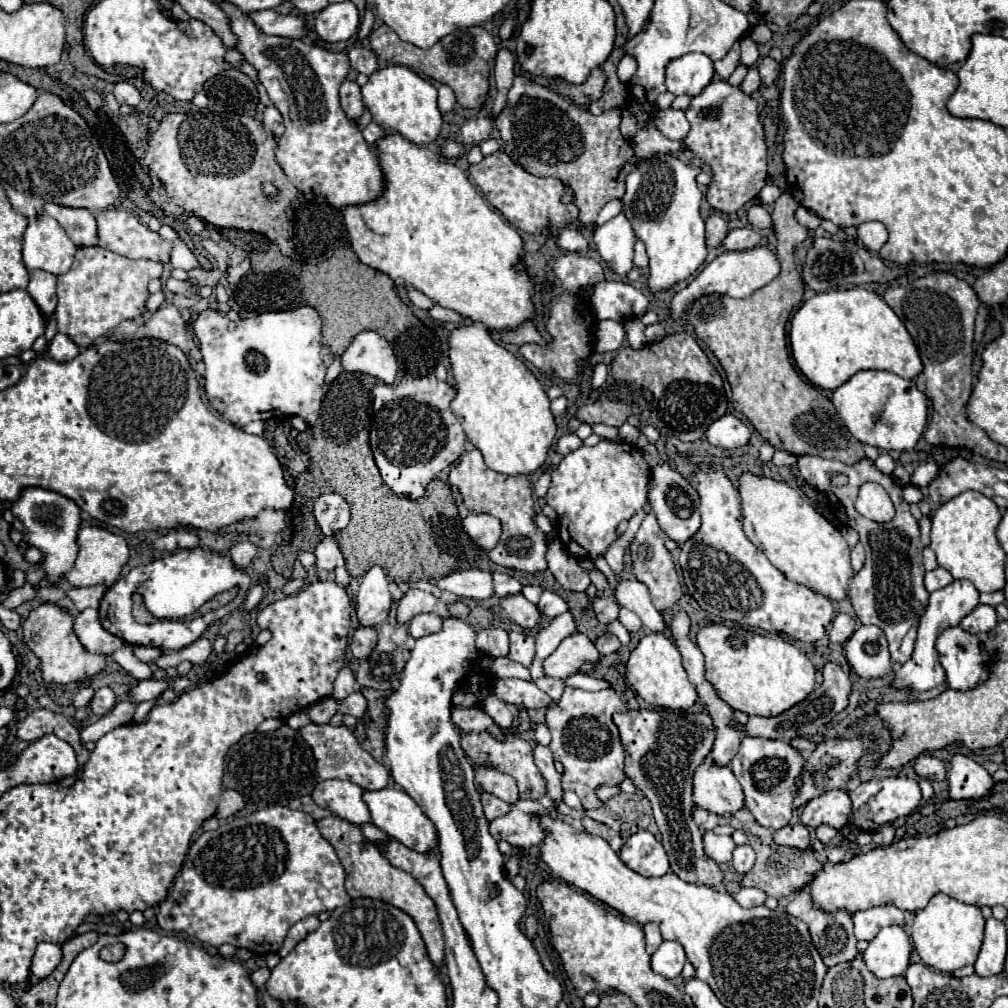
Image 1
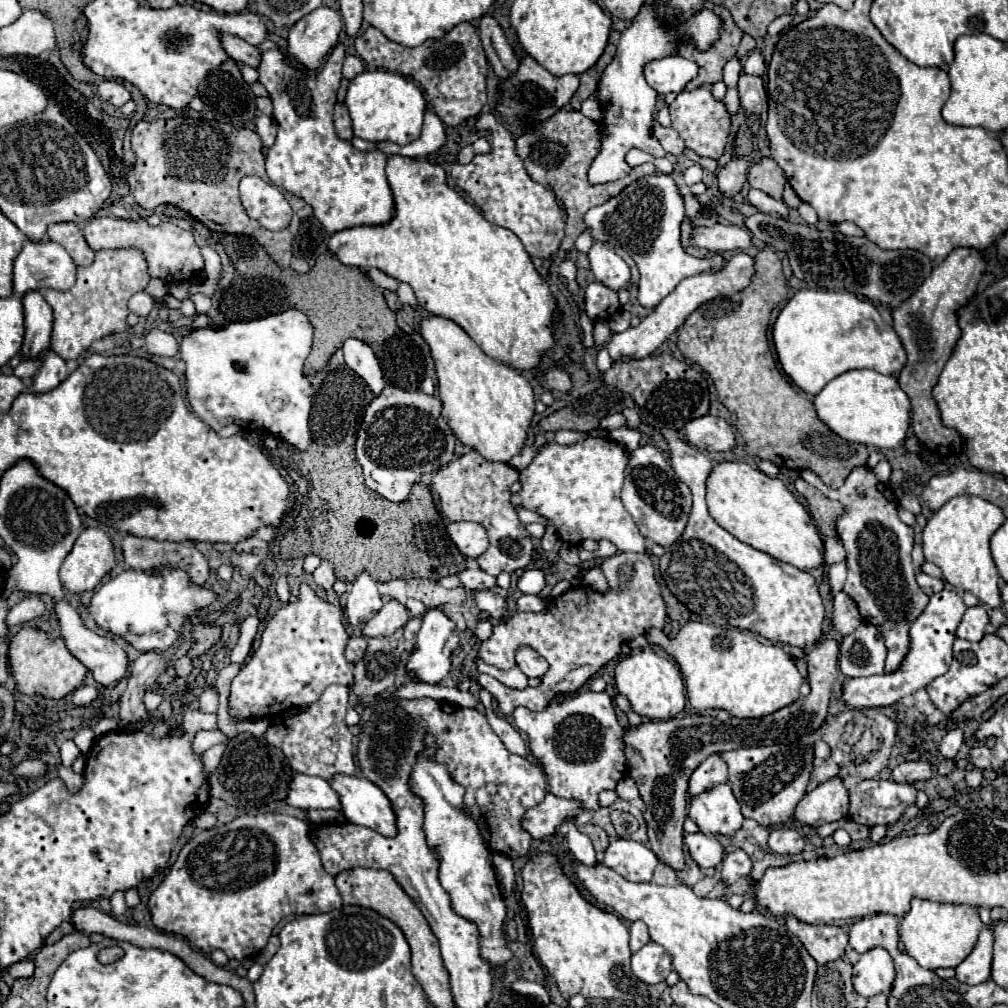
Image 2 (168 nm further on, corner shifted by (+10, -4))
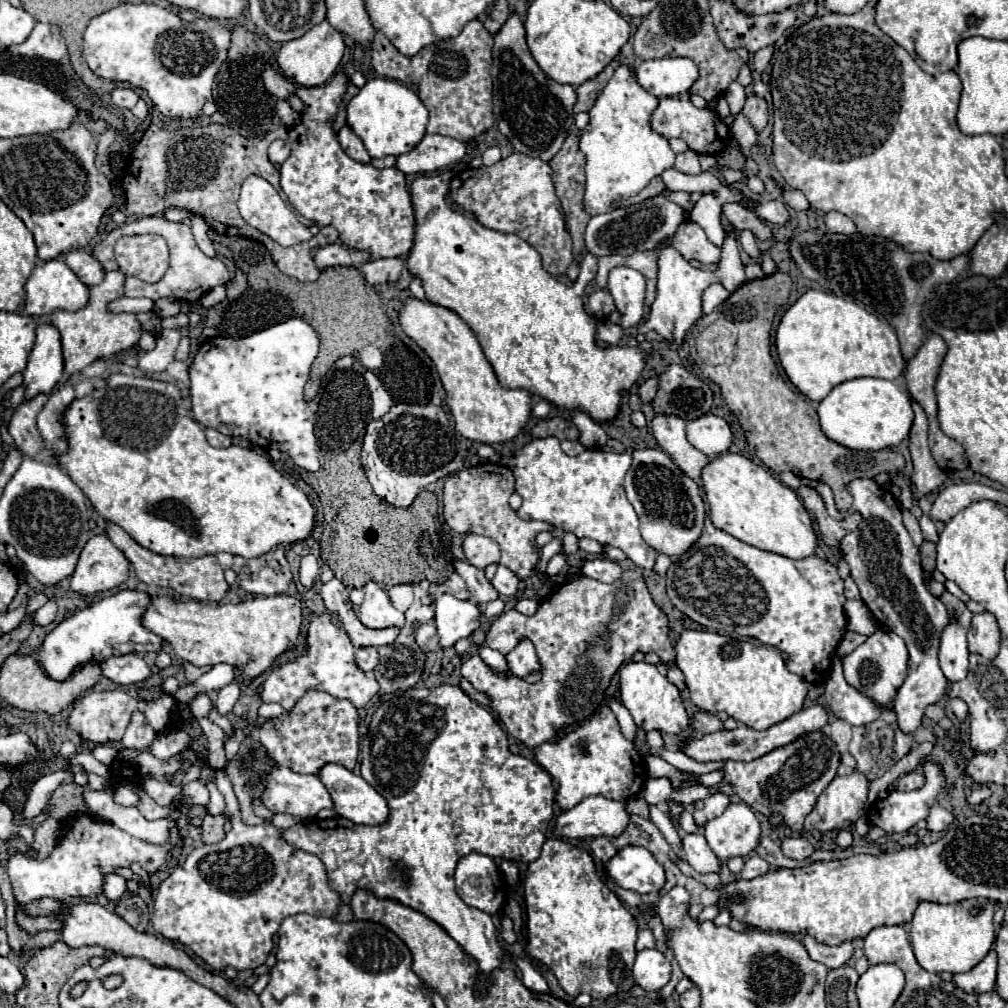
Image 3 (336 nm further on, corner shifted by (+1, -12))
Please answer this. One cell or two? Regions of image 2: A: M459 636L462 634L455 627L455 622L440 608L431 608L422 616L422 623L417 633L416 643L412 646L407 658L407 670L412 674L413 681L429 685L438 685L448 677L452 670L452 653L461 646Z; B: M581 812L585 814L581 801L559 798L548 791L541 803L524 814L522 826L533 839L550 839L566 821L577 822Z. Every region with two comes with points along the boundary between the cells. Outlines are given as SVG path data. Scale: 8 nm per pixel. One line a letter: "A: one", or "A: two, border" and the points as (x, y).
A: one
B: one

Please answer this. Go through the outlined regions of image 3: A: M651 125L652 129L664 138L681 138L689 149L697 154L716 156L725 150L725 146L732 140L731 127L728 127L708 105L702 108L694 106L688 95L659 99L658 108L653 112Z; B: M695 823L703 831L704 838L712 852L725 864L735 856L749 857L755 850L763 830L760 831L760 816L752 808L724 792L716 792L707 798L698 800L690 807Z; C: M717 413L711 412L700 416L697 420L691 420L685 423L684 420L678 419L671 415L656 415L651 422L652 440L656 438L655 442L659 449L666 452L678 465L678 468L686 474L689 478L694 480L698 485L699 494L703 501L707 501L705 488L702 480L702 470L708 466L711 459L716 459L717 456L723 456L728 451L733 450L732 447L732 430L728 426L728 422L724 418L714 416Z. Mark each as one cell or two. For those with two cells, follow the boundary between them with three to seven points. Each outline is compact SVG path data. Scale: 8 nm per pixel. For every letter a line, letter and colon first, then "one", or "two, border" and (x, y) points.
A: one
B: two, border (732, 798), (723, 812), (709, 819), (701, 829)
C: two, border (686, 423), (685, 433), (687, 439), (710, 459)

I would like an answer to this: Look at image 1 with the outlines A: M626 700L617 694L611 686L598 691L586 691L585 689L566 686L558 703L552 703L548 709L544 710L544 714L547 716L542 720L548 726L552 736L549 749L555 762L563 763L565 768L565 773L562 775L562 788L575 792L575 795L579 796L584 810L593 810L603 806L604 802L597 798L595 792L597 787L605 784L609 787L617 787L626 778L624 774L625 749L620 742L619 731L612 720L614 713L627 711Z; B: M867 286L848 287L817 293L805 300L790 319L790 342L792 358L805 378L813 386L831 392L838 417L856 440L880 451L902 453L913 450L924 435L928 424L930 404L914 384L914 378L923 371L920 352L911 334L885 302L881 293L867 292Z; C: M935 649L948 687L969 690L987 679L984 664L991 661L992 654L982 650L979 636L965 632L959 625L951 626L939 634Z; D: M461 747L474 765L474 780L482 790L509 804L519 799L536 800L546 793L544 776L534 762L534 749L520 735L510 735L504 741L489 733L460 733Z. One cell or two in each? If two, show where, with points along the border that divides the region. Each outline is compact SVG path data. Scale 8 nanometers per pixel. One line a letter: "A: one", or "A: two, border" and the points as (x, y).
A: one
B: two, border (913, 381), (883, 369), (861, 369), (831, 392)
C: one
D: two, border (474, 765), (476, 763), (488, 762), (509, 774), (516, 781), (519, 798)

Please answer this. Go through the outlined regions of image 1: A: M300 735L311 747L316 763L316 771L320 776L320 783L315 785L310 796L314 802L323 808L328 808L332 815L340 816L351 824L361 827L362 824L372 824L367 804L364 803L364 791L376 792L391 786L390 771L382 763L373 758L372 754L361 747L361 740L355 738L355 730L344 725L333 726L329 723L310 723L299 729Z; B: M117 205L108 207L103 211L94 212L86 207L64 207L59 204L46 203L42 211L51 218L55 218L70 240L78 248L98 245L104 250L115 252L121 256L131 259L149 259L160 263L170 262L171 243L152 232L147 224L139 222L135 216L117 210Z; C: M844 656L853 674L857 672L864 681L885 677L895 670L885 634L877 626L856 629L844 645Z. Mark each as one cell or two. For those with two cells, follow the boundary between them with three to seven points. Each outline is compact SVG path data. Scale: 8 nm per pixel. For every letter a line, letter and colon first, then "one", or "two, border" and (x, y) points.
A: two, border (321, 780), (344, 779), (356, 783), (364, 790)
B: two, border (96, 212), (95, 222), (98, 244)
C: one

